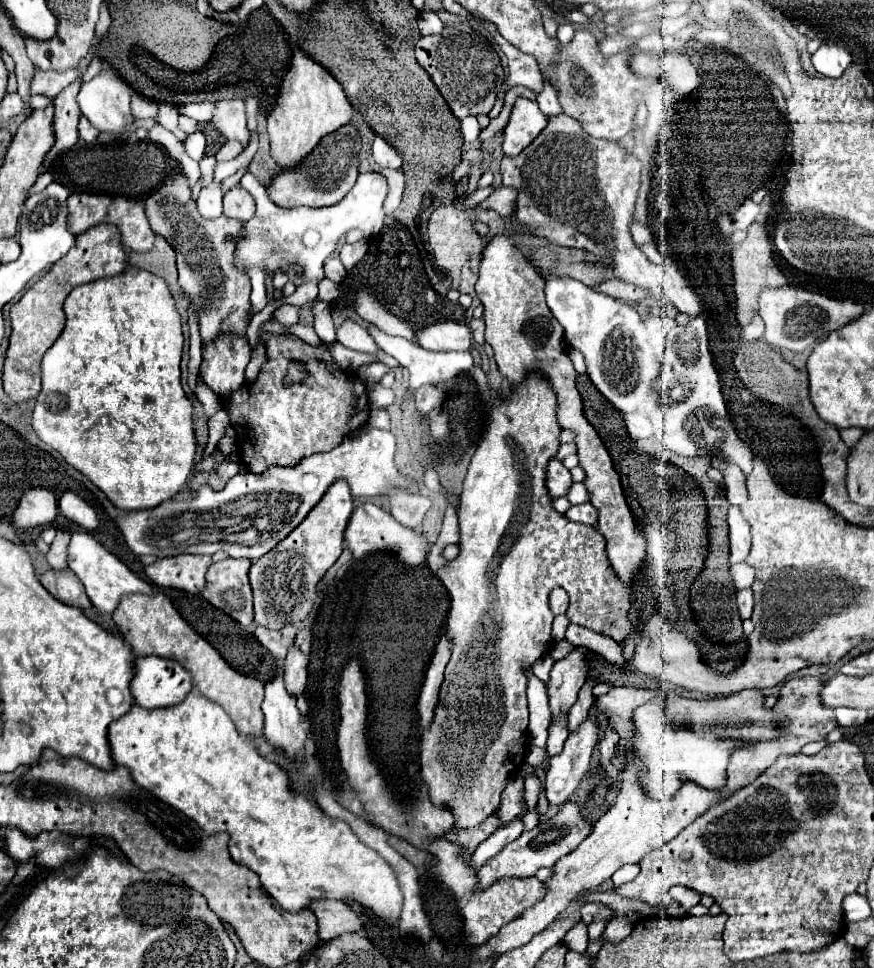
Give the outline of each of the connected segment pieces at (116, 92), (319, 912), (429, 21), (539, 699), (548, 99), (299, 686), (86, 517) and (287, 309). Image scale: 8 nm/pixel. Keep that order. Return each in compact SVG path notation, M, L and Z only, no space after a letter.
M107 64L107 68L97 74L95 78L91 78L89 82L85 82L79 90L79 96L77 96L77 102L79 102L79 108L81 108L81 114L99 130L99 132L107 132L115 138L119 138L125 130L129 130L133 126L133 116L131 116L131 110L129 110L129 100L131 100L131 94L133 90L119 78L111 72L111 66Z
M313 900L309 904L319 924L319 938L323 942L343 934L343 932L361 932L363 924L359 916L341 900Z
M421 12L421 16L419 16L419 30L421 30L423 36L439 34L439 32L443 32L443 28L445 28L445 24L439 20L437 14Z
M527 666L527 700L529 700L529 744L545 746L547 740L547 728L549 728L549 704L545 694L545 684L537 680L533 674L533 668Z
M549 80L543 82L543 90L537 96L537 104L541 106L541 112L545 116L555 116L555 114L563 112L561 104L559 104L559 98L557 98L557 92L555 92L555 86Z
M295 644L289 648L287 652L287 666L285 666L285 686L291 694L299 696L305 692L305 684L307 684L307 664L309 664L309 656L303 654Z
M63 492L58 500L59 509L69 520L77 522L89 532L101 530L101 518L89 504L75 492Z
M285 304L285 306L279 306L275 312L273 312L273 316L275 316L275 320L285 328L285 334L283 336L289 336L289 338L297 338L289 328L293 328L295 324L297 324L297 314L299 314L299 306L289 306L289 304Z

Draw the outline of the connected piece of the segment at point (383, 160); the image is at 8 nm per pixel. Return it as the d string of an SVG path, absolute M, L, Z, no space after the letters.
M381 136L375 138L371 154L373 154L373 160L375 160L381 168L395 168L395 170L401 168L401 156L399 156L399 152L397 152L395 148L391 148Z

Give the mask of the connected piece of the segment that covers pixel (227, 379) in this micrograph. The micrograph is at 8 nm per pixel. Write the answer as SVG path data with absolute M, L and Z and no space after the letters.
M217 336L203 352L203 380L219 396L227 400L231 392L237 392L245 382L245 368L251 360L251 348L245 338Z

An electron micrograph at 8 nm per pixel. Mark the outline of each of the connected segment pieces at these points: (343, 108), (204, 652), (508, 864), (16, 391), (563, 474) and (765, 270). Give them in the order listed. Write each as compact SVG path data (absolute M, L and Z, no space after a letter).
M291 46L291 50L291 66L281 80L275 106L267 116L271 156L281 168L291 168L293 164L301 162L303 156L307 156L323 136L347 124L353 114L353 108L335 76L331 76L331 72L327 72L327 68L321 64L315 64L315 60L311 60L303 48Z
M157 592L153 596L123 596L123 600L119 602L119 610L115 610L113 614L113 620L135 656L153 654L177 660L191 674L193 688L201 692L205 698L221 704L241 734L253 738L263 734L263 682L255 676L247 676L231 668L227 660L179 616L171 600L163 592Z
M573 802L563 804L559 814L555 818L551 818L549 822L545 822L545 826L535 826L533 830L523 832L519 836L519 840L513 840L497 856L487 860L481 866L481 870L477 870L477 884L473 888L473 894L483 888L489 888L491 884L495 884L495 880L501 880L501 878L535 876L539 868L553 866L561 856L575 850L589 836L589 832L591 832L591 824L589 824L589 818L583 816L581 804L573 804Z
M99 224L89 228L87 232L77 236L75 248L61 260L53 264L53 268L35 282L33 288L25 292L25 296L11 306L11 338L9 348L3 364L3 390L13 402L25 402L35 398L41 390L41 358L51 348L51 344L59 338L65 316L63 316L63 302L67 294L85 282L115 276L123 272L127 266L125 252L119 242L119 232L111 224Z
M551 460L547 464L547 478L545 478L545 486L549 490L549 494L553 498L559 498L559 496L565 496L567 494L567 486L571 484L571 474L569 470L561 464L561 460Z
M753 224L747 232L747 238L737 244L731 252L731 270L733 270L733 294L735 294L735 316L739 326L747 326L757 310L757 294L767 286L785 286L787 278L781 274L771 256L771 244L765 224Z

